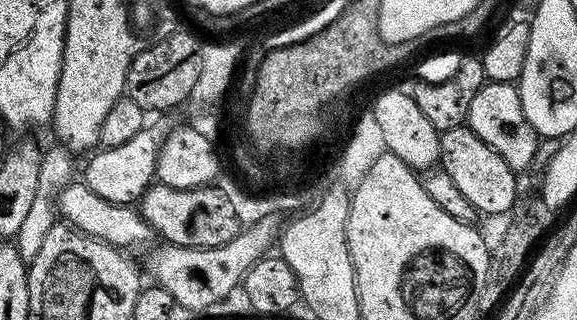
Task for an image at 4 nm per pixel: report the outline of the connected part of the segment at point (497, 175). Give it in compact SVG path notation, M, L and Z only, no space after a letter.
M469 126L439 133L439 164L479 214L507 214L517 204L515 195L519 192L519 184L515 181L516 169L509 167L505 158L501 158L501 154L497 154L497 150L493 150L493 146L485 143Z

